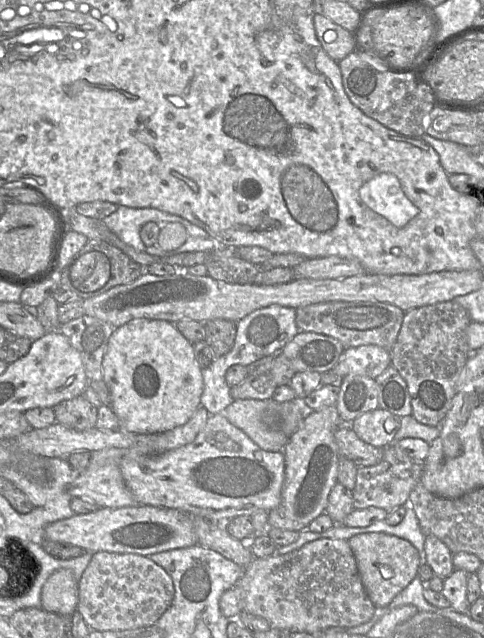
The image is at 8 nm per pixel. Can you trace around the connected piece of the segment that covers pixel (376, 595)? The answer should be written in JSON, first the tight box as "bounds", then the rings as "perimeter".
{"bounds":[347,533,420,607],"perimeter":[[[385,533],[358,534],[347,540],[364,589],[376,607],[388,607],[397,594],[418,575],[420,555],[406,539]]]}

